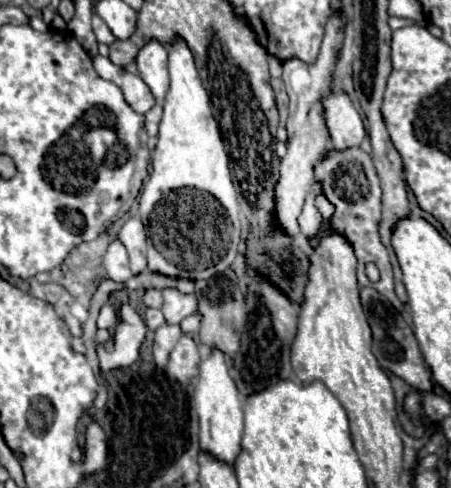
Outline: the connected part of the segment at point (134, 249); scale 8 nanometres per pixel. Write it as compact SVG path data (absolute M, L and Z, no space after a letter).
M130 218L122 226L118 240L128 250L132 272L134 274L142 272L146 268L146 232L144 232L144 224L140 224L140 218Z

